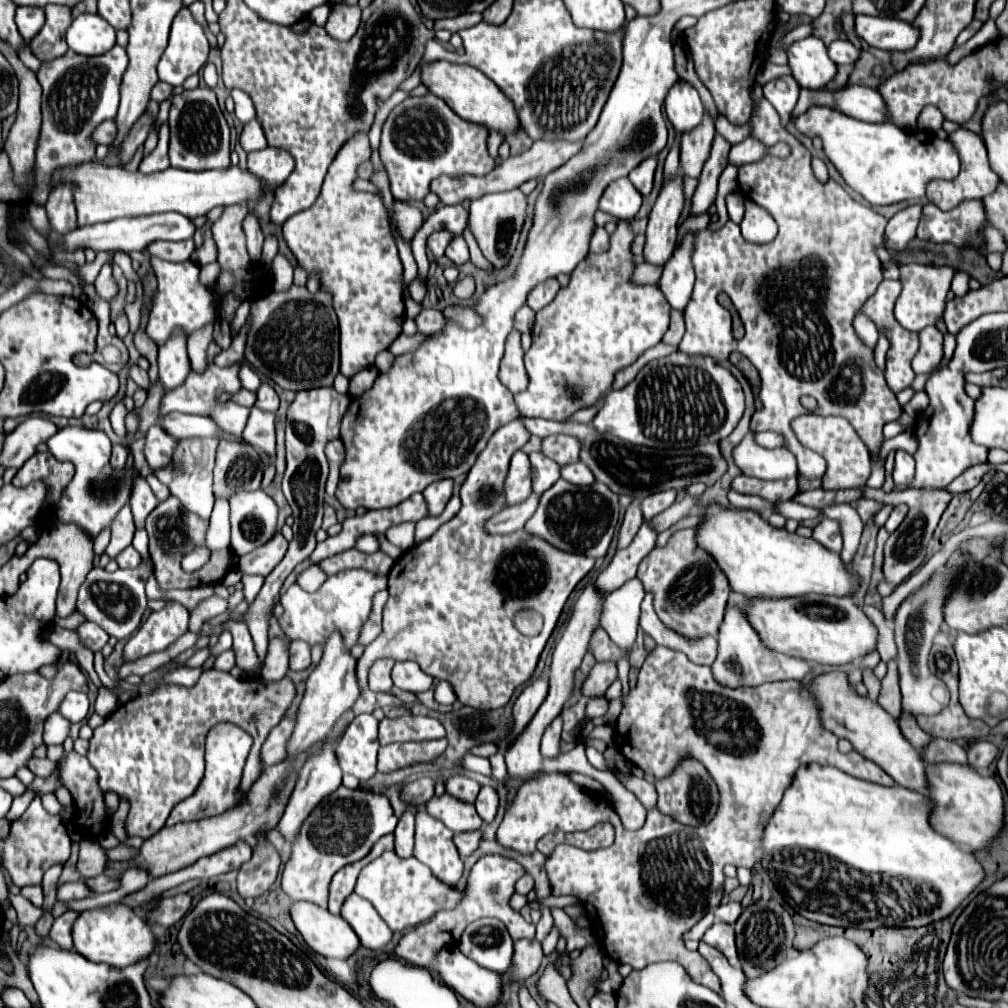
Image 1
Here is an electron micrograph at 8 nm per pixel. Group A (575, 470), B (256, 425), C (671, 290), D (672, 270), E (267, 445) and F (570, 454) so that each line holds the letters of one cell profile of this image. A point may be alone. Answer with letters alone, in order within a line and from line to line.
A
B E
C D
F

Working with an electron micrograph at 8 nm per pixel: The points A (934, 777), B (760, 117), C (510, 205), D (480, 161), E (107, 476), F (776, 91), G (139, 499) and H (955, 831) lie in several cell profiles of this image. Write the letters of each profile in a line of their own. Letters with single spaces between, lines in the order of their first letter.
A H
B
C
D
E
F
G

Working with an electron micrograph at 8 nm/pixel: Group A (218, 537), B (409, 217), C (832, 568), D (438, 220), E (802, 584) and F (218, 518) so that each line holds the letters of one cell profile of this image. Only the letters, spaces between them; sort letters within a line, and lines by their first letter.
A F
B
C E
D

